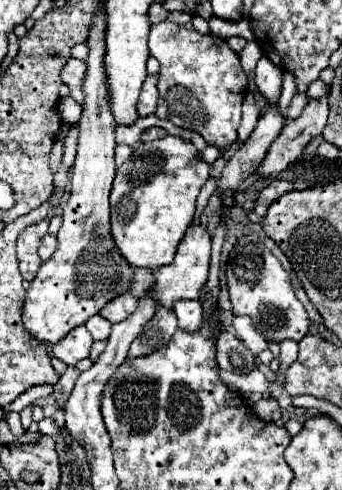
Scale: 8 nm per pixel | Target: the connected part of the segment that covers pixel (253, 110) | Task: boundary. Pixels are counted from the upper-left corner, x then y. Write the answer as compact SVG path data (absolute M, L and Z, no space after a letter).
M248 92L246 100L244 100L244 114L242 114L242 124L240 124L240 134L238 134L240 140L238 142L244 142L252 134L258 118L260 118L260 110L256 108L256 98L252 92Z

